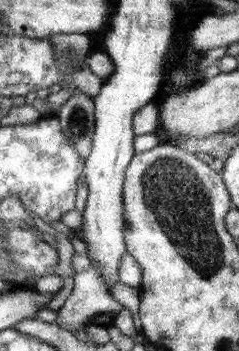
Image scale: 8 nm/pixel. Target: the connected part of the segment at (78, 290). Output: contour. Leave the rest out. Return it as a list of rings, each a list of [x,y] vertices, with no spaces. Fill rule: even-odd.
[[[92,261],[88,270],[74,276],[72,294],[66,298],[64,305],[55,311],[59,327],[75,333],[79,328],[85,328],[86,325],[92,323],[97,314],[116,314],[122,309],[126,308],[113,298],[109,288],[104,283],[104,279],[102,279],[102,275],[100,275],[100,270],[97,270],[96,263]]]

